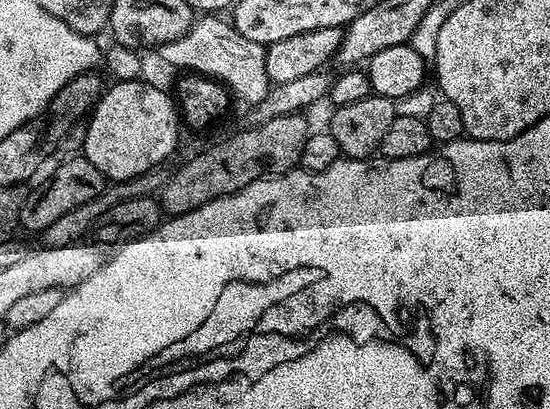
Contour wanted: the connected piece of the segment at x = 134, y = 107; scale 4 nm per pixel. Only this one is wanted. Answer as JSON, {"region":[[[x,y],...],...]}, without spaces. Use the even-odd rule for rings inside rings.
{"region":[[[142,78],[121,80],[112,86],[95,101],[87,117],[82,156],[109,181],[115,182],[138,178],[146,174],[146,170],[168,162],[164,160],[171,158],[180,140],[182,121],[175,99]]]}

